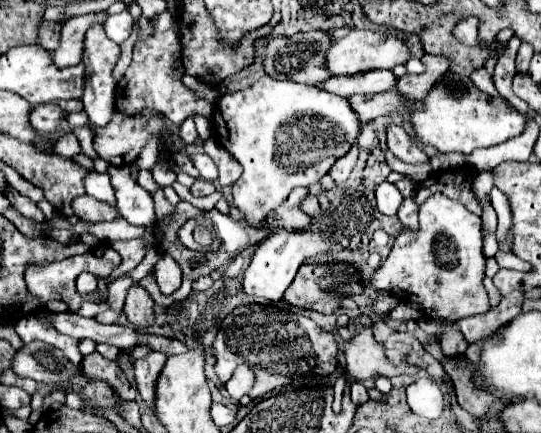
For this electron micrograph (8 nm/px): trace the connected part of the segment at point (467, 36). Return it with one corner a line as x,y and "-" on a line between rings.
469,16
469,18
461,18
455,28
455,38
465,44
465,46
481,46
483,40
479,40
479,18
477,16

